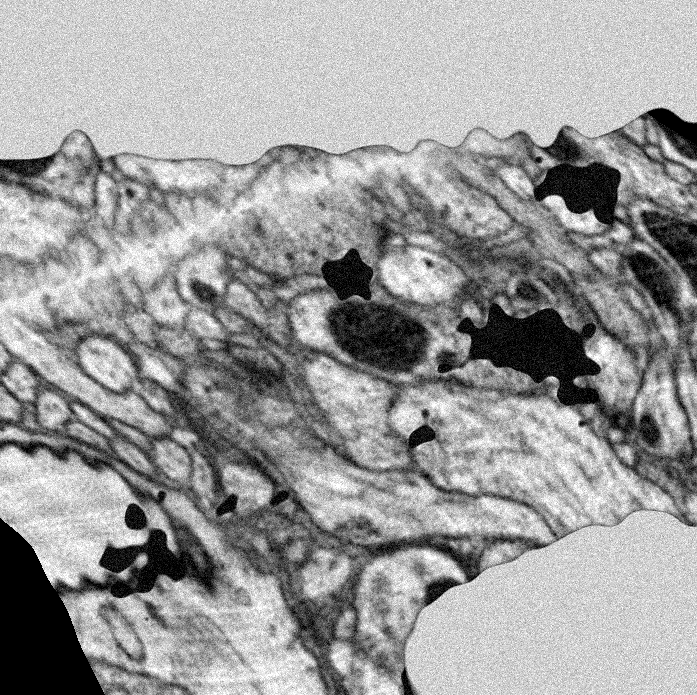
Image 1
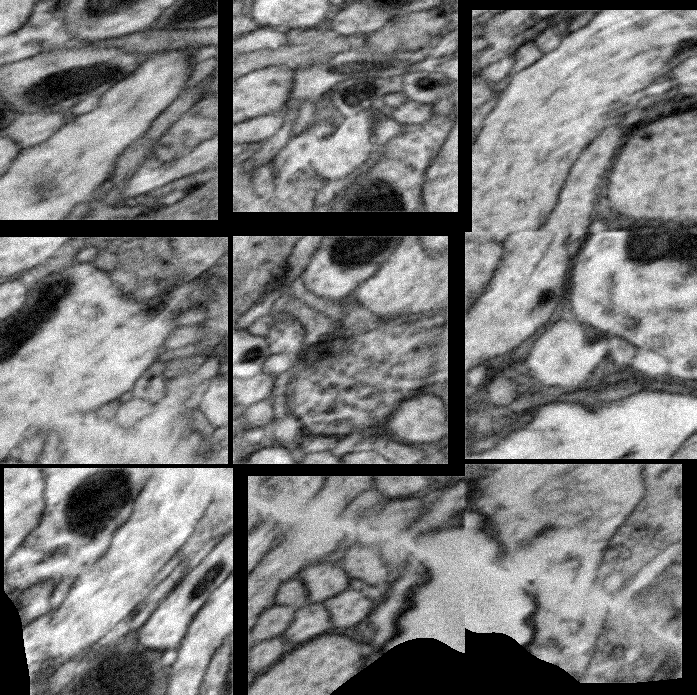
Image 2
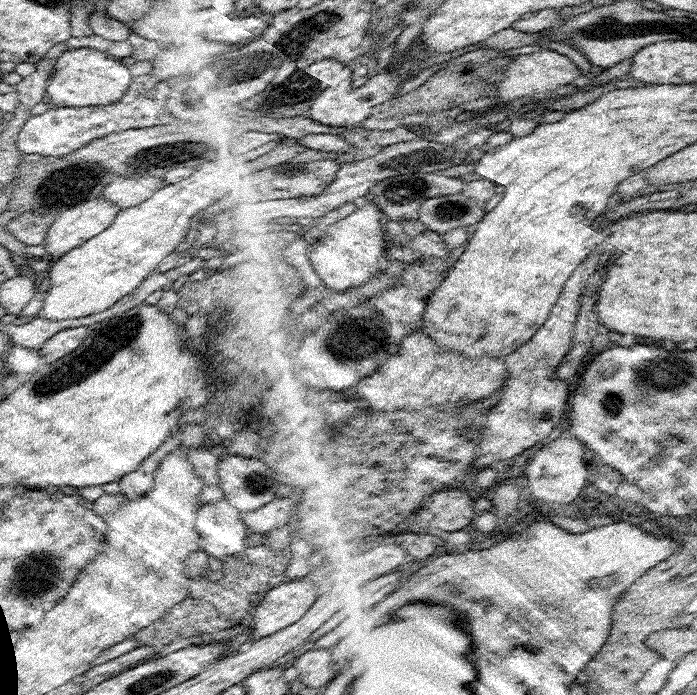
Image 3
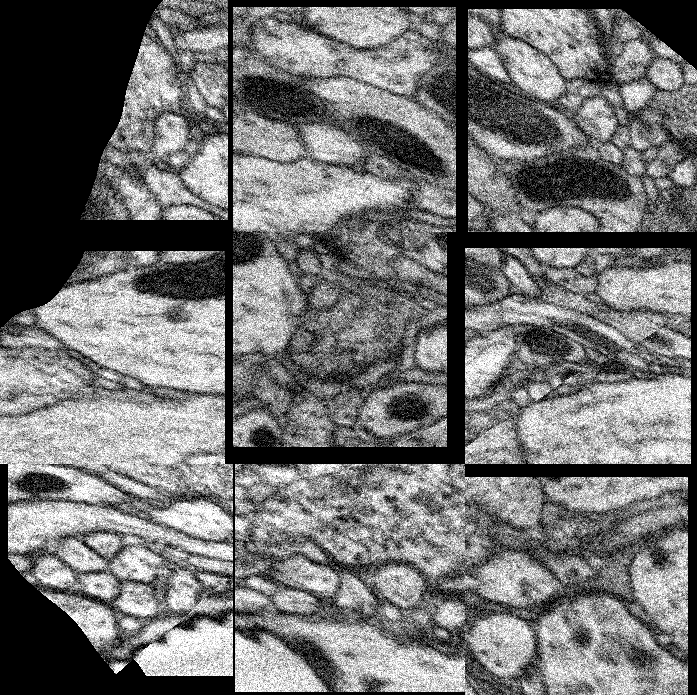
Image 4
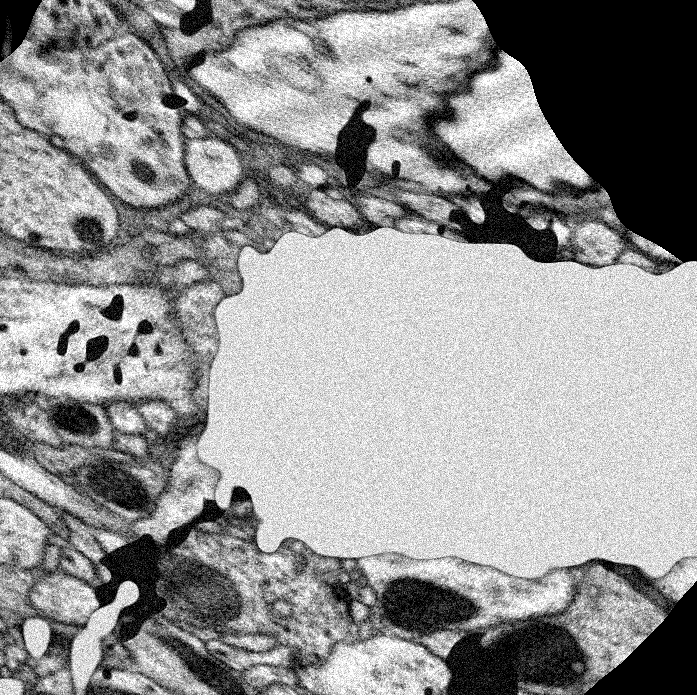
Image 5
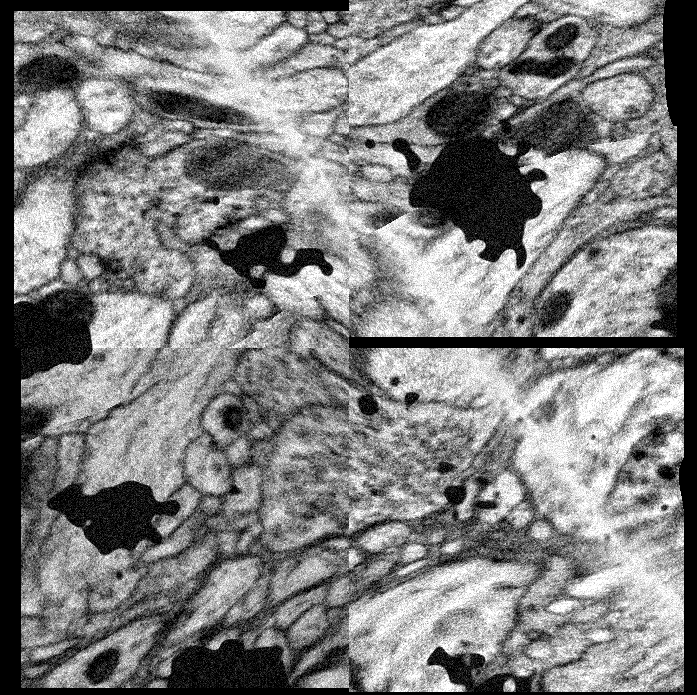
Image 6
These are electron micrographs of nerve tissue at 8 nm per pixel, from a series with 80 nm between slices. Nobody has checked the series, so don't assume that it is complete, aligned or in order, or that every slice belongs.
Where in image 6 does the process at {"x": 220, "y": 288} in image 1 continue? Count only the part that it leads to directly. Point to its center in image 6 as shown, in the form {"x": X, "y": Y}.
{"x": 228, "y": 415}

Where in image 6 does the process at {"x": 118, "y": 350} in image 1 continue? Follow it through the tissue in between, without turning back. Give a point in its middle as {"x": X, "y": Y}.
{"x": 224, "y": 585}

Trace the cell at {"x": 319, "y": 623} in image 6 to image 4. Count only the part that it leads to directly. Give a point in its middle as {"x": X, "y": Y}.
{"x": 246, "y": 601}

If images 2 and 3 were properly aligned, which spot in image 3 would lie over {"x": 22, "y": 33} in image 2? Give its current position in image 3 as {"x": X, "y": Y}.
{"x": 112, "y": 110}

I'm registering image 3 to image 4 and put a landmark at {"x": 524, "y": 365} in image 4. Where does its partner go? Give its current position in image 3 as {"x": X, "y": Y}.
{"x": 403, "y": 227}

